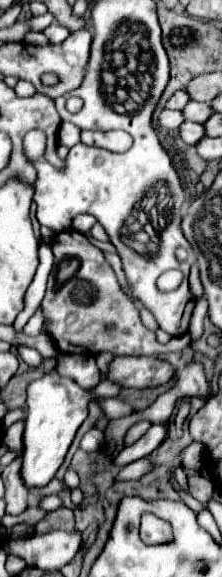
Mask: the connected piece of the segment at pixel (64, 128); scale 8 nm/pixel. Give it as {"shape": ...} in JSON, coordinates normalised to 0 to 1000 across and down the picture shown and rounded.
{"shape":[[[279,213],[270,227],[261,227],[261,244],[270,244],[270,251],[333,255],[342,248],[360,248],[360,224],[333,220],[324,213]]]}

